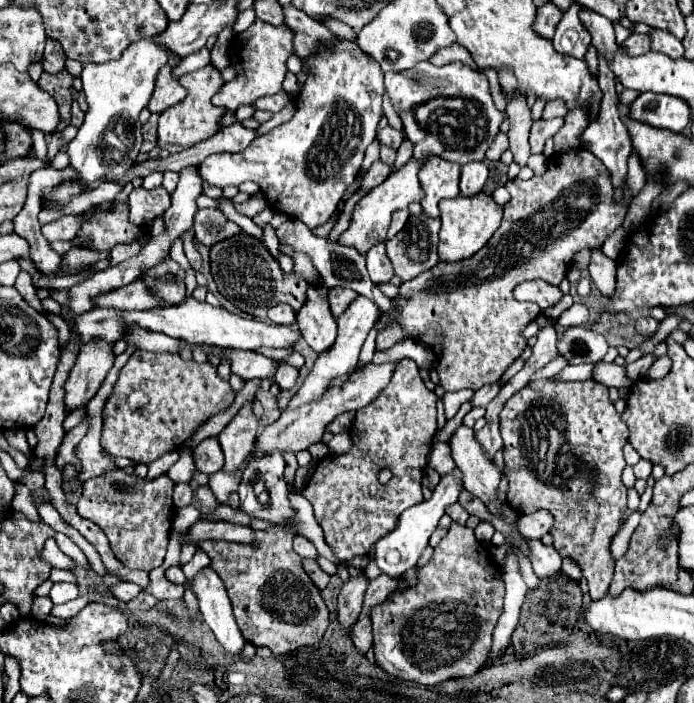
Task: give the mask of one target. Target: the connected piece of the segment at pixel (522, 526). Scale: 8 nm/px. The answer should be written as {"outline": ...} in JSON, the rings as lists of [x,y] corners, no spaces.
{"outline":[[[541,510],[541,512],[533,512],[533,514],[527,514],[527,516],[519,516],[519,522],[517,522],[517,528],[519,528],[519,534],[523,538],[541,538],[543,534],[549,532],[551,528],[551,514],[547,514],[547,510]]]}

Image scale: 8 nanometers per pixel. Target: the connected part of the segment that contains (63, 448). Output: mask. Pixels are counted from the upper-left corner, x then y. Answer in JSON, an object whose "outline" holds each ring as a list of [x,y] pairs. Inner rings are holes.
{"outline":[[[85,416],[81,424],[77,424],[61,442],[61,446],[57,448],[57,454],[55,454],[55,466],[59,470],[63,470],[67,464],[73,464],[77,468],[77,474],[81,474],[81,462],[77,458],[77,444],[81,442],[81,438],[87,434],[89,430],[89,418]]]}

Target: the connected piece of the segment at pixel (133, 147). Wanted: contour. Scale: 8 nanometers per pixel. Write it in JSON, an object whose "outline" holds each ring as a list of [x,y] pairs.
{"outline":[[[141,40],[137,44],[131,44],[117,60],[109,60],[105,64],[83,64],[81,82],[89,110],[77,136],[67,146],[71,166],[79,170],[79,178],[55,186],[55,190],[51,192],[53,204],[49,208],[63,208],[71,202],[73,196],[79,196],[83,192],[79,180],[95,182],[103,176],[115,180],[135,164],[139,146],[143,142],[139,112],[149,104],[155,88],[155,78],[167,64],[169,54],[171,52],[163,50],[163,46],[151,40]]]}

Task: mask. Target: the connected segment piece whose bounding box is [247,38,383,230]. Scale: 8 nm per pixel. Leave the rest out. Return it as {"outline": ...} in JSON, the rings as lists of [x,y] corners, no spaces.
{"outline":[[[335,38],[335,46],[331,50],[319,46],[317,56],[303,60],[303,66],[311,74],[305,80],[303,90],[295,98],[295,116],[287,124],[281,124],[263,136],[257,136],[247,148],[259,148],[257,154],[249,158],[255,164],[255,168],[249,170],[253,172],[249,176],[251,180],[259,182],[269,208],[275,212],[283,212],[291,218],[299,218],[307,224],[307,228],[313,230],[325,224],[337,210],[337,204],[343,198],[347,186],[361,170],[367,146],[377,134],[377,124],[383,114],[383,72],[379,70],[379,66],[375,66],[375,62],[371,62],[371,58],[359,54],[357,42],[345,42],[339,38]]]}

